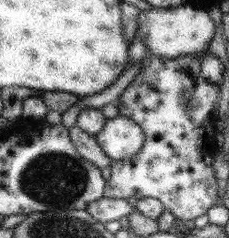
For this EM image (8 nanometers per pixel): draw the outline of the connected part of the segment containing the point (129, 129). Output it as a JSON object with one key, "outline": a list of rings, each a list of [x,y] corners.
{"outline":[[[119,114],[107,118],[94,138],[101,151],[112,162],[131,157],[144,143],[144,133],[140,126]]]}

